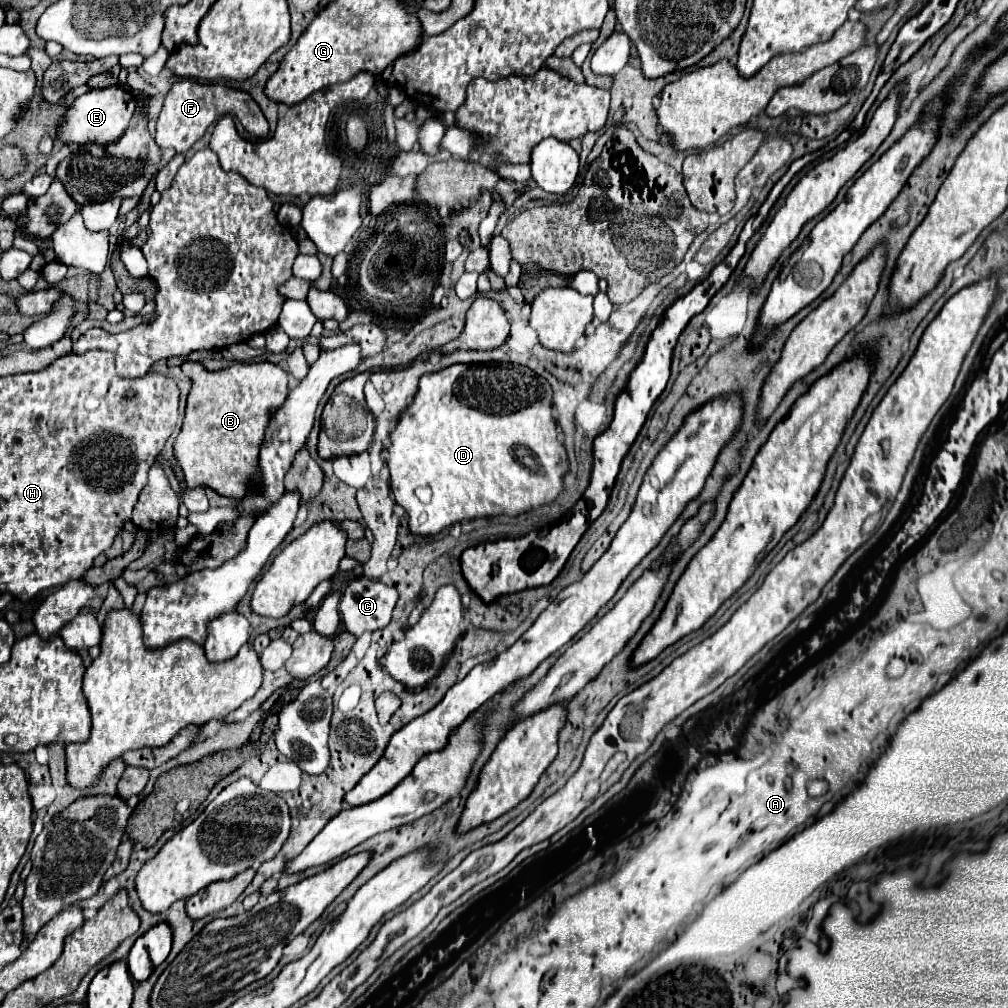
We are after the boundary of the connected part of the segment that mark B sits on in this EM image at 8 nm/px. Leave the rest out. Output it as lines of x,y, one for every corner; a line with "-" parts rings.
187,360
181,364
181,368
183,368
183,374
191,378
193,386
187,398
183,428
177,436
173,450
185,474
187,488
197,488
197,486
213,488
221,496
241,500
249,492
251,478
259,476
259,466
257,466
255,456
261,450
261,442
265,438
265,430
271,422
273,410
277,410
277,406
283,406
289,394
287,372
271,362
259,362
259,364
239,364
237,362
219,372
211,372
203,364

